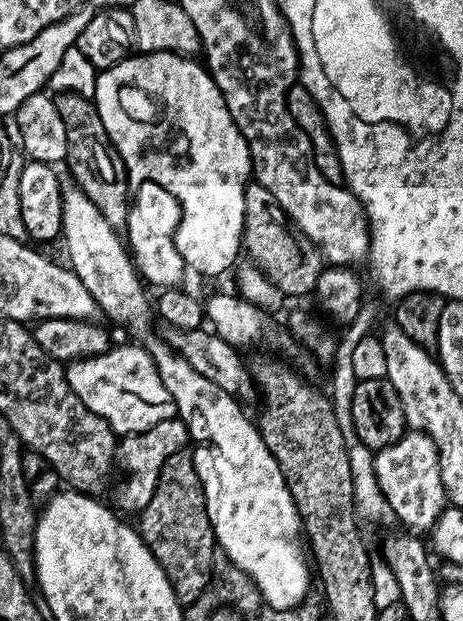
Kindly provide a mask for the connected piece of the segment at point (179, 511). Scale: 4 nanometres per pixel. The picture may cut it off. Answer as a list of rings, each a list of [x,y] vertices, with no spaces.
[[[183,449],[166,458],[150,503],[139,512],[138,530],[154,553],[182,605],[200,603],[212,579],[212,562],[218,559],[216,534],[206,513],[204,490],[194,469],[191,450]]]

